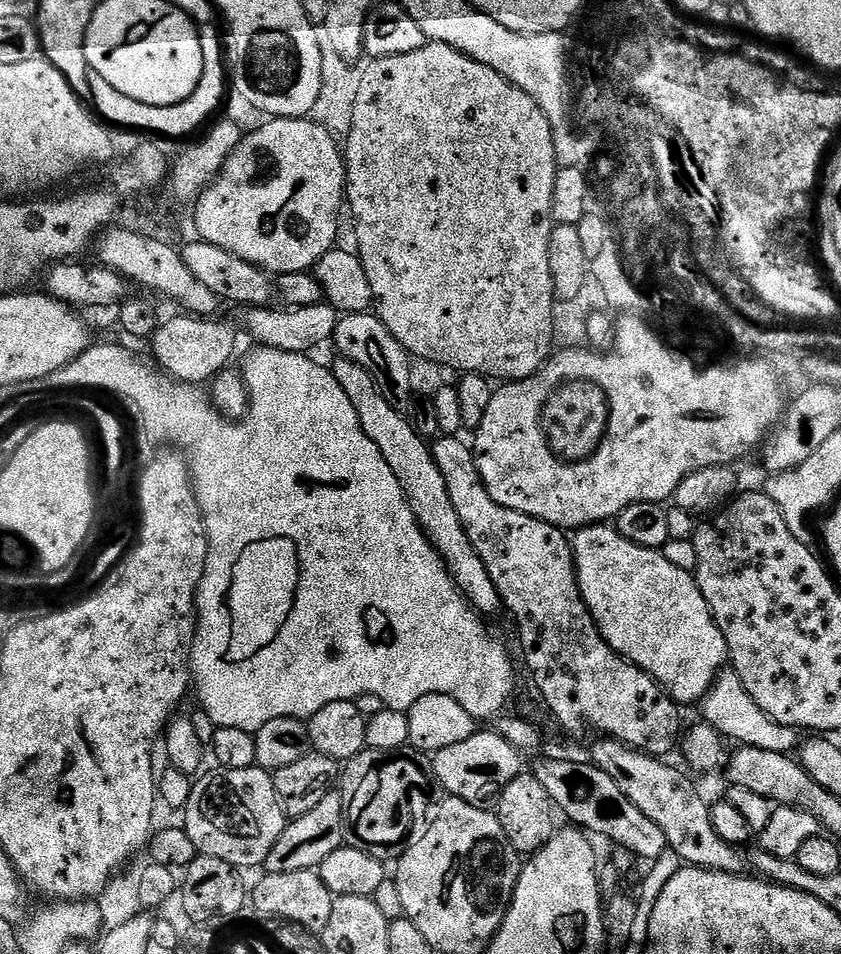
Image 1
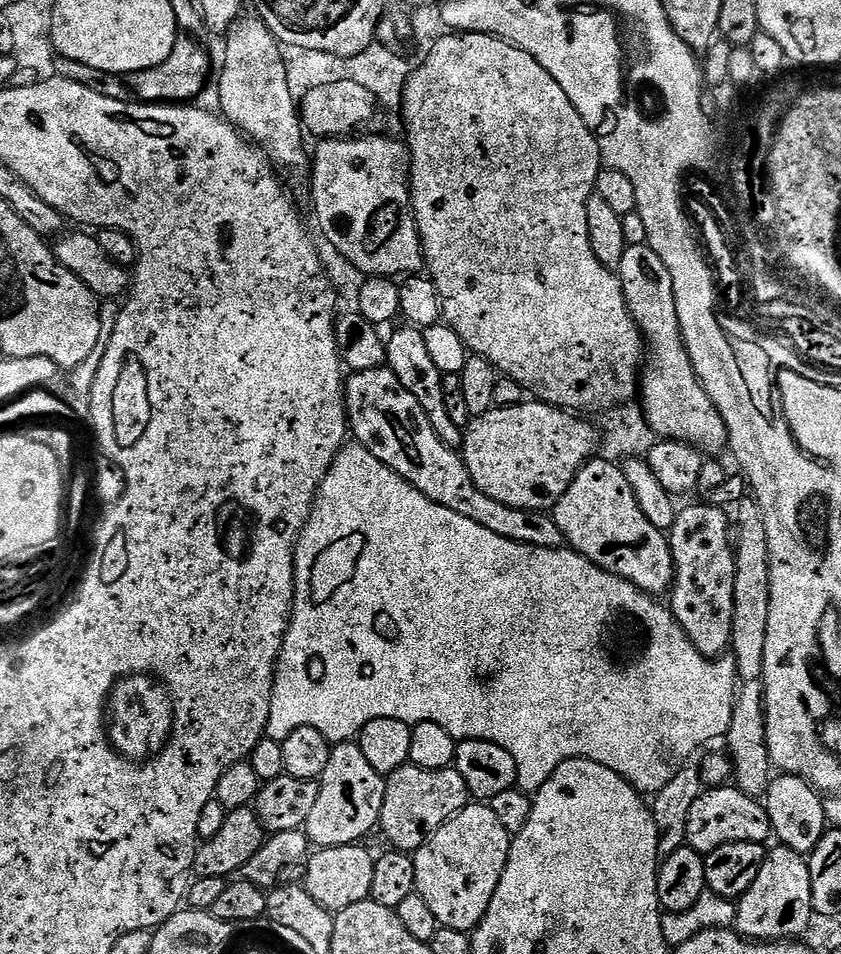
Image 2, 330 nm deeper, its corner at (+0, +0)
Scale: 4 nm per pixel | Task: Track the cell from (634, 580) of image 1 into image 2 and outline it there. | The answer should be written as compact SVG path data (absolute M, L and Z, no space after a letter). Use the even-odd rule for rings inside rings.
M603 458L589 460L556 504L554 519L558 530L562 530L565 545L602 570L621 576L623 580L638 586L638 590L648 593L649 596L660 598L663 597L663 592L665 595L671 589L676 571L669 537L650 526L650 518L642 514L642 506L638 506L638 498L634 498L634 490L630 490L630 482L619 463L612 463Z

